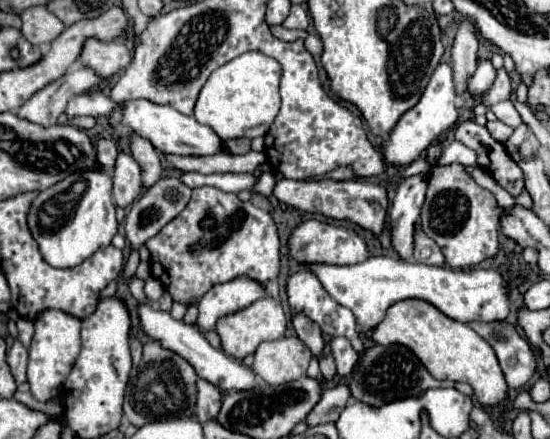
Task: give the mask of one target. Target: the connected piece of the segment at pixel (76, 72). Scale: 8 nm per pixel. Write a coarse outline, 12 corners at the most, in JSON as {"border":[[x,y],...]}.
{"border":[[78,65],[34,93],[18,117],[54,125],[70,97],[104,79]]}

